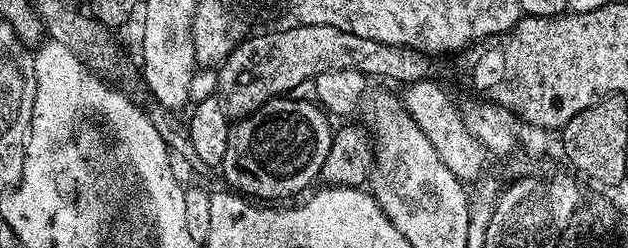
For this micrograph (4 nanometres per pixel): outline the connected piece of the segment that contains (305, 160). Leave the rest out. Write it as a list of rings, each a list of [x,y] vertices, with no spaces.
[[[298,96],[273,98],[254,114],[237,119],[231,125],[228,150],[220,167],[220,173],[226,177],[225,185],[231,191],[250,200],[274,200],[270,198],[290,198],[293,194],[300,193],[305,186],[315,185],[314,178],[316,182],[328,160],[328,148],[332,148],[334,130],[330,126],[331,119],[321,106],[296,97]]]

